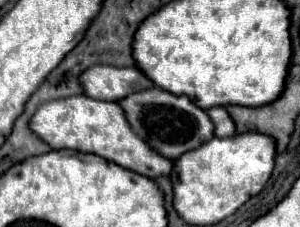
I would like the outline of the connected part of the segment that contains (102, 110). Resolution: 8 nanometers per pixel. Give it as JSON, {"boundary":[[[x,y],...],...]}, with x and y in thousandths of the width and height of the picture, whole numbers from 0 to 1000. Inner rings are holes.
{"boundary":[[[287,419],[167,445],[127,471],[120,507],[100,533],[100,568],[127,586],[173,656],[247,656],[273,674],[313,674],[353,709],[393,718],[400,736],[420,736],[500,789],[567,780],[580,736],[580,709],[547,700],[527,665],[500,656],[500,639],[487,639],[487,621],[473,621],[433,568],[420,498],[393,454],[327,445]]]}

